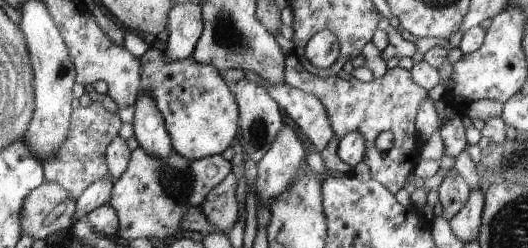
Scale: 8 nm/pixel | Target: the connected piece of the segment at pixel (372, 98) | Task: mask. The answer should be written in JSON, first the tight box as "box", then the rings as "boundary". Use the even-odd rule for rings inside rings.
{"box":[284,52,428,194],"boundary":[[[292,52],[286,58],[284,82],[293,88],[317,97],[323,103],[334,135],[338,136],[339,139],[355,131],[363,136],[366,142],[366,153],[362,161],[369,166],[373,179],[377,179],[380,183],[383,183],[390,191],[393,191],[393,194],[397,194],[397,192],[403,188],[407,176],[411,174],[411,170],[413,170],[415,164],[419,162],[419,150],[415,148],[415,146],[417,146],[418,131],[416,129],[416,116],[421,105],[424,104],[424,100],[428,97],[428,91],[416,82],[413,82],[410,71],[401,67],[395,67],[389,69],[381,78],[374,78],[370,82],[361,82],[355,78],[343,80],[336,75],[318,77],[306,71],[304,66],[301,66],[300,59]],[[383,130],[389,130],[394,136],[393,147],[387,152],[378,150],[375,147],[375,138],[377,138]]]}

